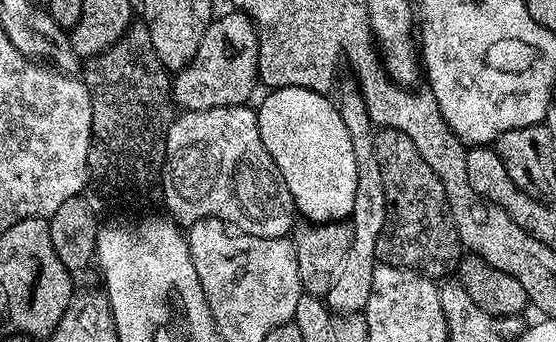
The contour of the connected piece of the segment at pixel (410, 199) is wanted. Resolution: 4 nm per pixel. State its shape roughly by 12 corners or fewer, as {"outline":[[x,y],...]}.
{"outline":[[377,128],[383,264],[447,278],[462,246],[410,135]]}

